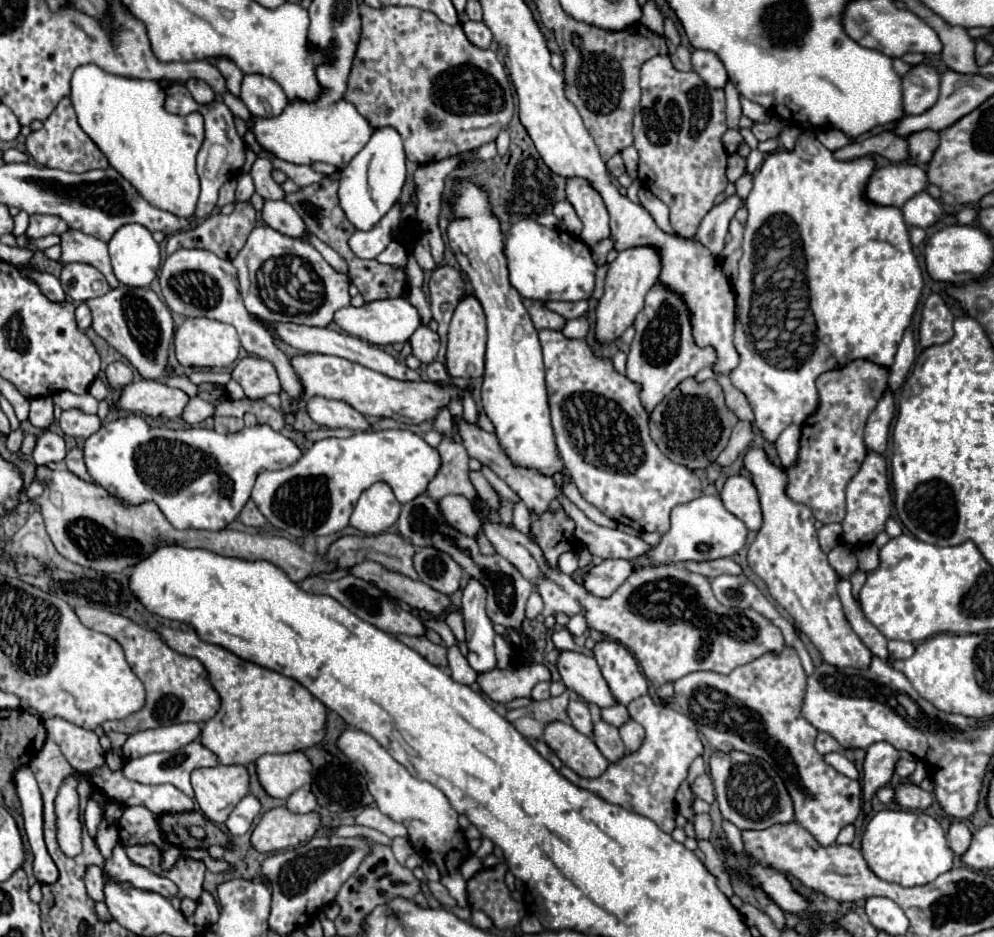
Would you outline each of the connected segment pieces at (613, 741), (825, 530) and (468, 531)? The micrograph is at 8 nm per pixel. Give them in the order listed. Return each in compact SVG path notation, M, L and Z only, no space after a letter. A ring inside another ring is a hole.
M604 720L594 722L594 742L596 742L598 750L608 758L608 762L616 762L618 758L622 758L626 754L618 728Z
M824 524L818 530L818 540L820 540L820 546L824 552L830 552L834 546L838 546L840 538L842 538L842 526L840 524Z
M444 496L438 500L440 510L450 526L466 536L476 536L480 532L480 518L472 510L468 498L464 496Z

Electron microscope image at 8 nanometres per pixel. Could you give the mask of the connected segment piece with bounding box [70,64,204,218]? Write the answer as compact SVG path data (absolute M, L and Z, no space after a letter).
M94 64L80 66L72 76L72 104L80 128L152 206L176 216L192 216L200 194L196 152L204 140L200 114L176 116L164 110L164 90L152 80L108 74Z

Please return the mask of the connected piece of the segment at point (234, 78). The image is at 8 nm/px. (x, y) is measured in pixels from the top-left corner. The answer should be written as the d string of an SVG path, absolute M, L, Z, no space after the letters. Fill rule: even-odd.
M218 58L218 64L216 68L220 70L220 74L224 76L226 80L226 90L232 94L232 96L240 96L240 82L242 82L242 72L238 70L238 66L226 58Z

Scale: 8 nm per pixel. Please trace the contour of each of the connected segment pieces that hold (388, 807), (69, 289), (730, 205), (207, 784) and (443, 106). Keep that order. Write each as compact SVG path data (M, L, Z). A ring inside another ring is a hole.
M350 726L344 728L336 744L340 752L360 770L360 774L364 774L368 790L374 796L380 812L388 814L394 822L400 822L408 828L408 838L414 850L424 860L430 860L438 866L442 876L440 882L450 890L450 896L458 902L458 906L468 906L466 880L462 878L458 868L464 862L466 854L470 856L470 850L466 850L464 832L458 826L458 812L450 806L444 792L430 782L410 776L410 772L402 764L398 764L370 734L362 730Z
M64 264L60 284L64 292L74 302L86 302L88 298L104 296L110 286L102 272L98 272L90 264Z
M732 194L728 196L722 204L714 206L706 218L702 220L694 240L700 240L714 256L720 256L722 248L724 248L724 238L728 234L728 226L730 226L730 220L734 218L736 210L742 208L746 202L744 198L740 198L738 194Z
M214 766L192 772L196 802L206 818L224 824L236 804L248 794L250 774L246 766Z
M362 4L360 50L356 50L346 98L372 128L392 126L398 130L404 142L406 158L420 166L456 156L494 140L500 128L508 128L514 112L512 86L502 62L492 50L472 46L466 40L462 26L448 26L432 12L404 6L370 8ZM472 54L486 54L484 64L472 64Z

